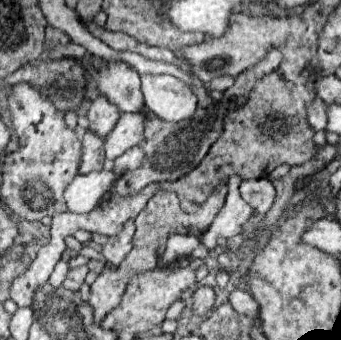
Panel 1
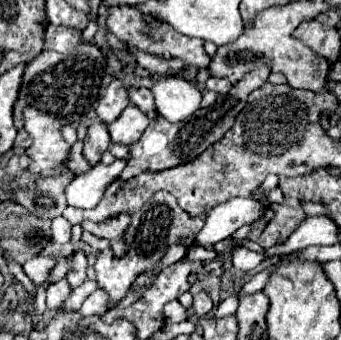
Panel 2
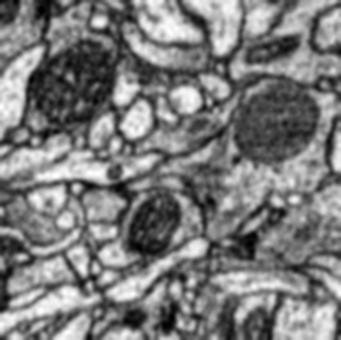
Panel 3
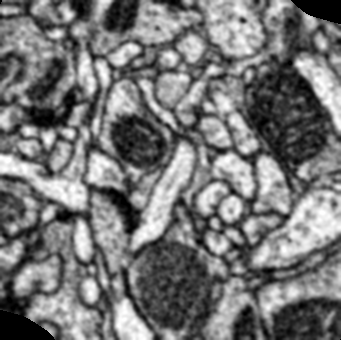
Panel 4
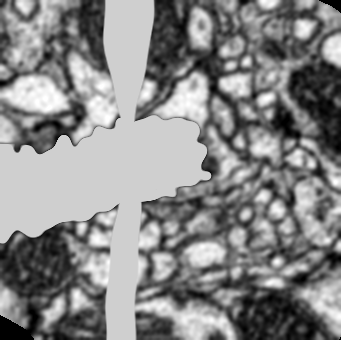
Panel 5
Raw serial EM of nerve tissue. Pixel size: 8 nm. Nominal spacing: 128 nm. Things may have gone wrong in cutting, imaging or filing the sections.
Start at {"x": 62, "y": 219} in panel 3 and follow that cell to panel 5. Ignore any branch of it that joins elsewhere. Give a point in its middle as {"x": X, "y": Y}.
{"x": 278, "y": 209}

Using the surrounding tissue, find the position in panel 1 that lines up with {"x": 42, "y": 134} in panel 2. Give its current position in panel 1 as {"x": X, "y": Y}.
{"x": 42, "y": 134}

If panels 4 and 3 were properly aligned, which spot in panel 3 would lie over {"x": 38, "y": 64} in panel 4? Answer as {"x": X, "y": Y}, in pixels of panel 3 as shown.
{"x": 121, "y": 332}

